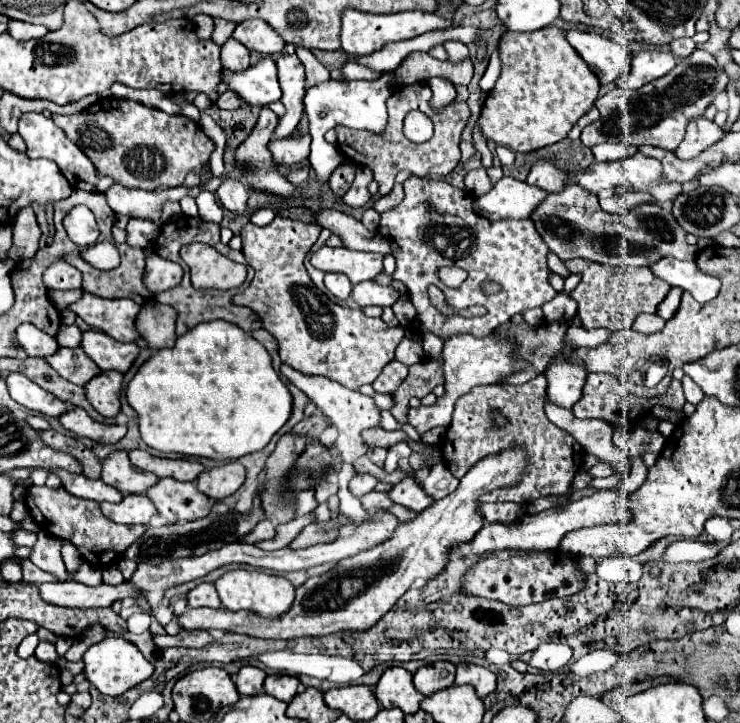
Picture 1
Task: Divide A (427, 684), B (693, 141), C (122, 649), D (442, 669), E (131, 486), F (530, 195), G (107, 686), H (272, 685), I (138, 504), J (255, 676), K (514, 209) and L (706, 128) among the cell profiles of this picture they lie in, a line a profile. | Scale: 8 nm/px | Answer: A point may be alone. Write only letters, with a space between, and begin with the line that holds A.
A D
B L
C G
E
F K
H
I
J

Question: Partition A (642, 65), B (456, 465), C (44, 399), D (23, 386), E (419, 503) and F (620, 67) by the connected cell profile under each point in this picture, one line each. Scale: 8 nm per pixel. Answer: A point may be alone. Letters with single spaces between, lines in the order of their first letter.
A
B
C D
E
F

